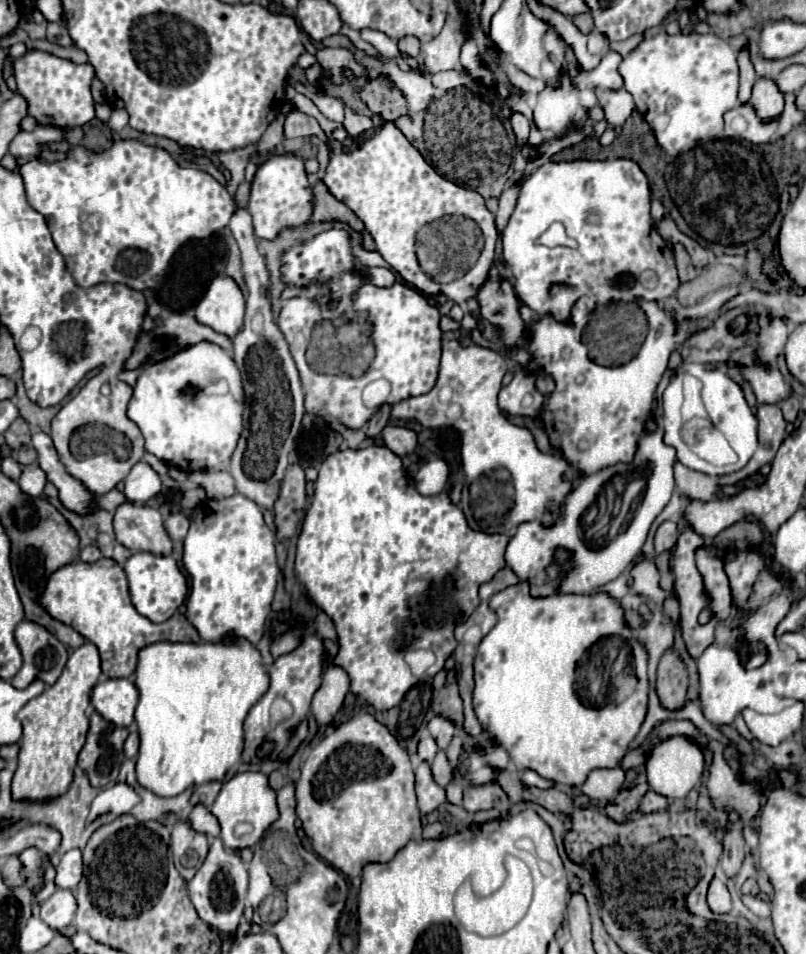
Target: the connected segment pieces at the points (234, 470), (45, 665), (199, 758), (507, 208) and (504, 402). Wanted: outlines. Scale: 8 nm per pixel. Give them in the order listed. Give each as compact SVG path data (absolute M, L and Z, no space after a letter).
M246 209L234 211L230 219L230 231L240 245L242 255L242 275L246 281L246 319L242 331L234 337L234 361L244 379L246 391L246 411L244 411L244 441L240 439L232 463L230 475L234 477L236 491L252 499L262 509L272 511L284 471L288 467L288 457L296 445L300 431L300 421L304 415L304 393L300 387L298 371L288 351L288 343L272 319L270 299L268 299L268 271L264 257L258 253L256 235L252 229L252 217Z
M26 619L16 627L16 641L20 645L24 663L10 683L16 689L24 689L36 679L44 681L46 685L56 683L64 669L64 663L68 661L66 645L60 643L42 625Z
M244 639L222 641L222 643L166 643L166 641L162 641L162 643L152 643L152 645L148 645L140 651L138 669L136 669L136 687L138 687L138 693L140 693L140 701L136 705L136 715L134 715L136 723L138 723L138 731L140 731L140 753L138 753L138 759L136 759L138 783L142 787L148 787L152 793L156 793L160 797L174 797L174 795L180 795L182 791L186 791L188 787L196 787L196 785L210 783L210 781L222 781L224 775L228 773L228 769L240 761L240 755L242 755L242 723L246 719L248 709L268 689L268 673L264 671L260 653L250 643L244 643Z
M520 185L508 187L508 189L502 193L502 197L500 197L500 207L498 207L498 211L496 211L496 229L498 229L498 233L504 231L504 227L506 227L508 219L510 219L512 211L514 211L514 207L516 207L518 191L520 191L518 187L520 187Z
M520 371L514 375L510 385L502 387L498 395L498 405L508 415L536 417L544 405L544 395L534 387L534 375Z

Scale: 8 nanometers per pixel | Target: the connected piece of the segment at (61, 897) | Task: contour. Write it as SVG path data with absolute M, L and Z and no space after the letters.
M58 889L48 901L40 907L40 917L46 925L50 925L54 931L70 925L74 913L76 913L76 897L70 889Z

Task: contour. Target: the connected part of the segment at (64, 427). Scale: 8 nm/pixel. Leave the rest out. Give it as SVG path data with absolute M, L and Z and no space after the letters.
M102 371L94 375L78 395L74 395L52 421L52 441L60 463L92 495L112 491L144 455L144 437L134 421L128 419L126 407L132 387L118 379L108 379Z

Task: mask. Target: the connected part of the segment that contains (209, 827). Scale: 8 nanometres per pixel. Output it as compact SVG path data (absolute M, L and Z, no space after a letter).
M196 805L192 809L192 813L188 815L188 821L192 825L192 829L200 831L200 833L206 833L210 837L218 837L220 835L220 825L218 825L218 819L204 807L204 805Z

